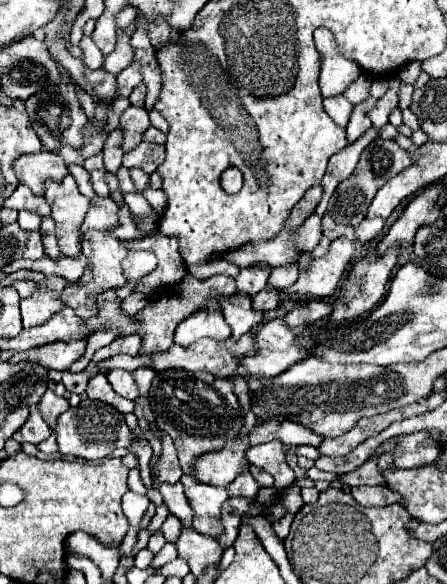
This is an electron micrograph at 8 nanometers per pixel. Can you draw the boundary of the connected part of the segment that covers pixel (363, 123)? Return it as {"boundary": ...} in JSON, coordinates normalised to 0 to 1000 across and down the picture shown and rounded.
{"boundary":[[[823,166],[819,173],[810,173],[805,180],[792,183],[787,200],[783,200],[783,207],[779,207],[779,217],[774,217],[779,245],[792,245],[796,238],[805,238],[805,235],[832,217],[828,190],[832,190],[837,183],[841,183],[841,170],[837,170],[837,166]]]}

